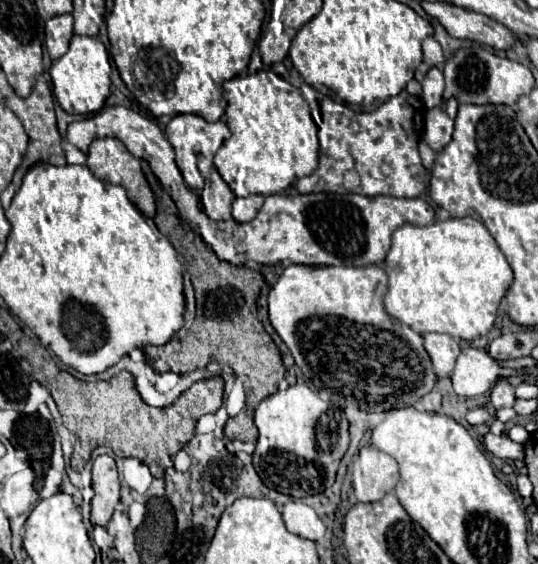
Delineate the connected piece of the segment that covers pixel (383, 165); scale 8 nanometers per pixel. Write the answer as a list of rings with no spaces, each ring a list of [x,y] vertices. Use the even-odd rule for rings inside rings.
[[[406,91],[390,97],[372,113],[354,113],[350,107],[325,96],[320,101],[321,113],[316,121],[322,121],[318,128],[320,139],[320,165],[308,177],[296,183],[300,193],[344,193],[342,177],[344,171],[358,171],[360,185],[354,193],[376,197],[418,197],[426,189],[426,169],[418,155],[418,139],[424,127],[422,101]]]

